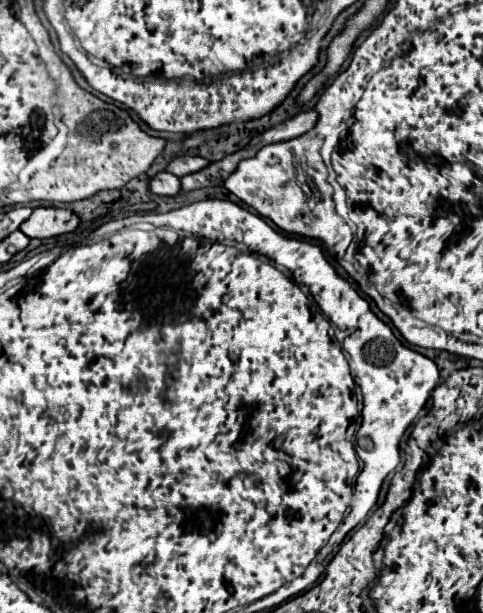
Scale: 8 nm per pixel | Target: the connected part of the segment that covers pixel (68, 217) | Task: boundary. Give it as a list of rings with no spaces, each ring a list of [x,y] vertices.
[[[36,208],[32,216],[20,226],[28,238],[52,238],[66,232],[74,232],[78,216],[60,208]]]

